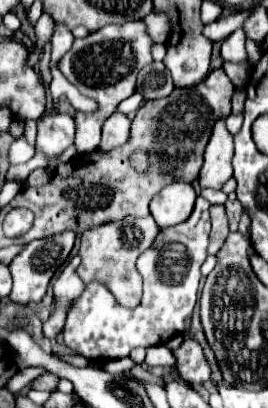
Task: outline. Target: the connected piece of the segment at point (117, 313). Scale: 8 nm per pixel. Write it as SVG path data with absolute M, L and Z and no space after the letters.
M198 197L192 215L176 227L160 229L154 245L138 257L136 269L144 281L144 295L138 307L122 307L114 299L114 295L108 293L104 283L90 281L84 293L74 301L72 309L68 311L68 319L62 331L64 345L90 361L104 363L128 357L134 347L148 349L166 343L174 335L182 335L186 329L186 321L192 317L198 301L200 265L206 259L210 233L208 207L208 201Z

